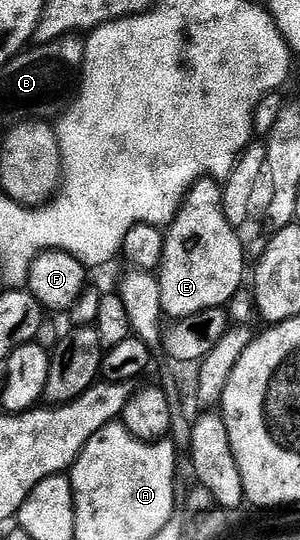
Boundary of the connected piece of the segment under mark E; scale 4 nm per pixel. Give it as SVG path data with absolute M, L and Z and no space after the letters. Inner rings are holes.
M199 178L190 185L183 195L178 211L165 229L162 263L156 272L158 293L163 313L170 318L199 315L209 308L221 308L229 305L233 296L243 287L242 279L247 279L246 252L242 249L239 233L228 222L222 209L223 185L214 178Z

